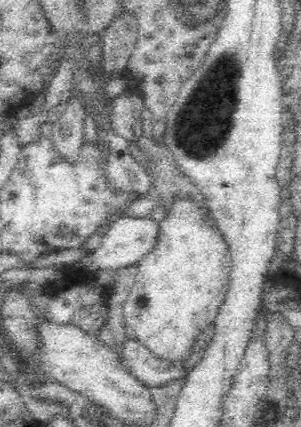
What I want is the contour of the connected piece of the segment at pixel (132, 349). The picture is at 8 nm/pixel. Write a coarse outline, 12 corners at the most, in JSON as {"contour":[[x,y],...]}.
{"contour":[[127,338],[122,364],[144,385],[185,382],[191,366]]}

